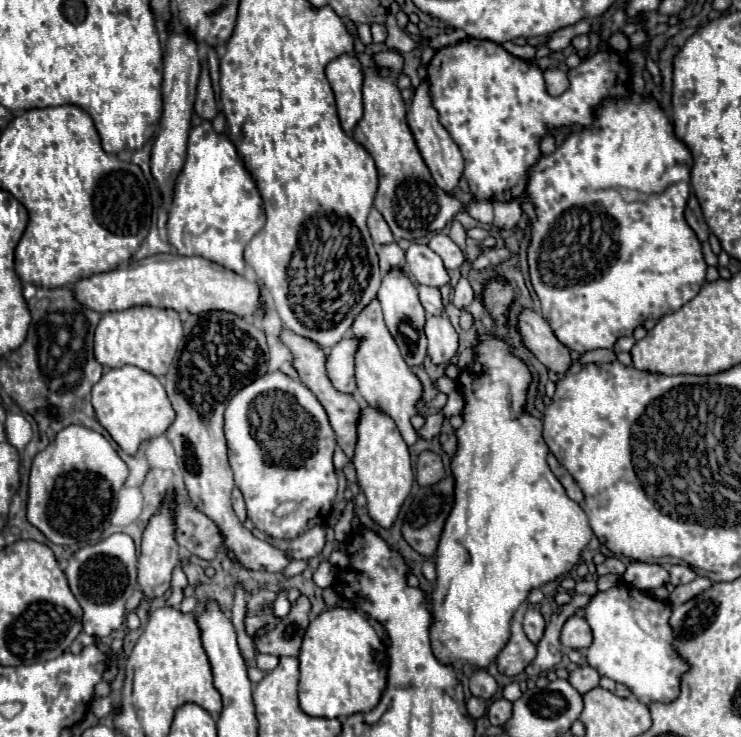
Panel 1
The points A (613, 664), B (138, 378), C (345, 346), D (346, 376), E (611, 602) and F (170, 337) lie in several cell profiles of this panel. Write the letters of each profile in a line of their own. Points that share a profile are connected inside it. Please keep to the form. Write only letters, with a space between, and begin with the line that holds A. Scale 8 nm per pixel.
A E
B
C D
F

